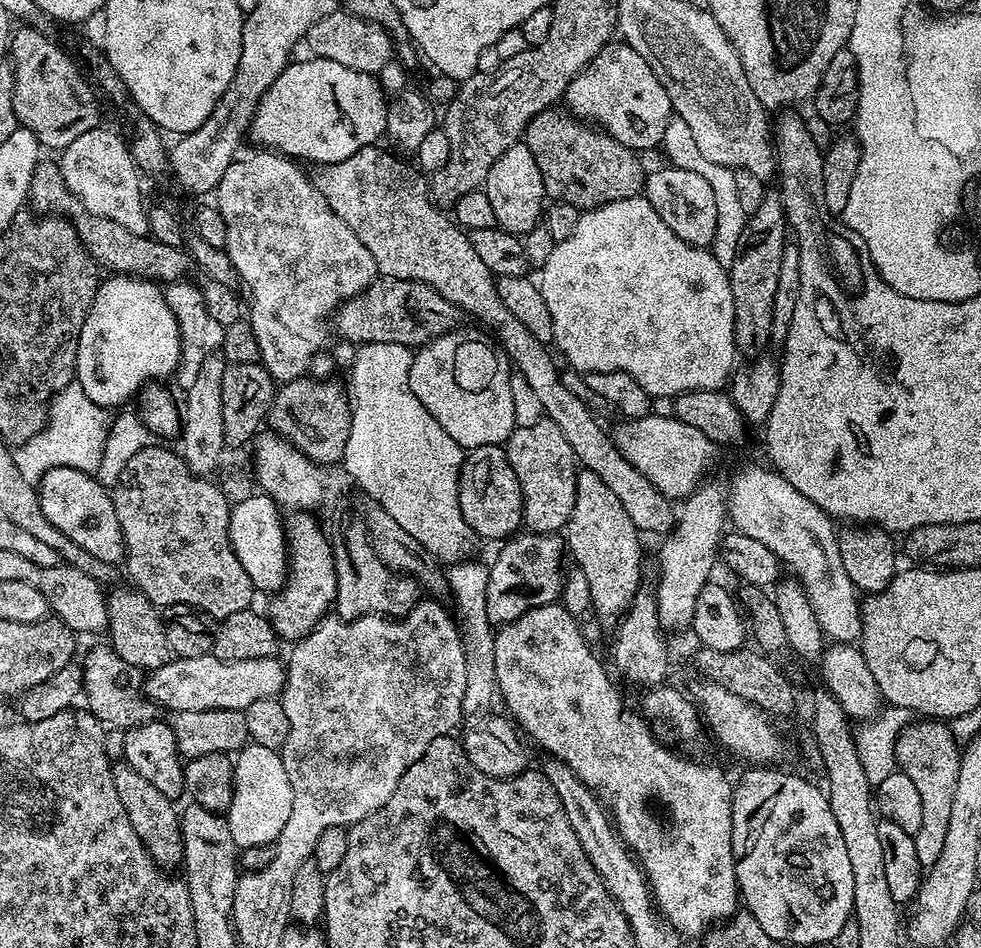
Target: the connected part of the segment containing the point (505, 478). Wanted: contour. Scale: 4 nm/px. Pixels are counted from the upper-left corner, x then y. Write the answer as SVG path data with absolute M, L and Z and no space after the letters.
M501 445L478 446L465 455L464 465L460 471L460 481L458 482L458 506L462 510L462 518L466 518L466 522L481 541L496 540L495 542L503 542L521 531L524 523L522 486L518 486L514 466L510 466L510 458L505 454Z

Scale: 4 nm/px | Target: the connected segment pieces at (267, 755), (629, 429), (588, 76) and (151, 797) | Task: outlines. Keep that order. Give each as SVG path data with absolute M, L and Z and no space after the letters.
M251 742L235 753L236 789L232 791L232 805L228 807L227 817L230 826L230 838L234 838L237 849L263 844L275 845L282 834L282 826L290 822L290 806L294 806L294 790L290 790L290 774L283 755L275 748L258 746Z
M649 414L639 418L628 418L623 421L614 432L614 443L616 449L622 454L622 458L634 466L634 470L641 472L663 496L667 496L673 502L683 501L696 491L698 485L705 479L704 471L712 464L718 452L717 445L712 443L706 434L700 430L694 430L694 426L686 426L686 422L677 420L675 415L658 416Z
M613 42L608 47L603 48L592 59L585 68L570 82L563 98L567 111L575 116L577 120L583 120L610 135L622 146L632 148L637 154L644 154L647 148L659 149L663 142L663 135L666 134L666 126L674 117L670 94L658 82L654 70L646 66L646 58L638 54L629 44L623 42Z
M123 762L112 764L114 790L118 790L118 799L126 810L126 818L130 818L130 826L134 826L134 834L146 846L150 858L165 870L179 869L184 863L184 843L180 829L180 812L177 805L162 790L157 790L143 774L138 774L130 765Z

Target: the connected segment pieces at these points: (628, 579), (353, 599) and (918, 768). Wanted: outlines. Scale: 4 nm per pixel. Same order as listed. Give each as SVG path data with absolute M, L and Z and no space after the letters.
M587 470L577 471L574 510L566 525L566 548L574 559L575 567L586 574L590 585L590 602L598 614L601 625L612 630L624 619L624 613L642 590L640 584L640 536L630 522L630 514L618 502L610 486Z
M340 504L332 516L330 527L332 557L336 563L335 615L344 620L356 620L360 616L382 615L401 617L422 599L422 585L415 577L386 567L374 552L371 539L364 528L364 521L348 504Z
M931 718L917 719L897 735L895 767L904 772L906 778L914 781L914 787L922 797L922 826L918 829L914 842L914 847L918 850L918 862L922 866L938 862L946 834L950 834L950 810L954 803L954 790L958 787L961 753L961 745L953 736L951 727Z

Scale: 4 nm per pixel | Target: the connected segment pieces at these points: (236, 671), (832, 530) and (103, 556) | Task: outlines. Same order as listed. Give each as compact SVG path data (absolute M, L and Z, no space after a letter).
M207 655L198 658L174 658L166 666L147 673L142 688L147 699L153 705L168 708L169 713L185 712L186 710L234 710L243 712L250 702L258 702L258 698L276 698L283 693L285 678L285 661L276 656L266 658L246 658L246 662L226 662L217 656Z
M768 466L744 468L733 478L732 488L730 484L730 503L726 516L735 531L746 534L746 538L755 538L756 541L762 542L762 546L774 550L781 565L787 571L788 568L792 571L789 573L800 581L810 606L818 618L818 626L829 641L837 644L852 644L859 641L861 603L858 601L856 588L850 582L850 574L846 574L846 566L842 566L840 537L832 517L827 516L818 506L814 506L814 502L810 502L806 494L798 494L798 490L794 490L794 486L786 482L786 478L782 478Z
M56 468L50 470L38 483L42 514L66 534L82 550L90 550L94 558L119 565L124 558L122 526L118 526L118 514L114 514L112 493L96 480L93 473L82 470Z

